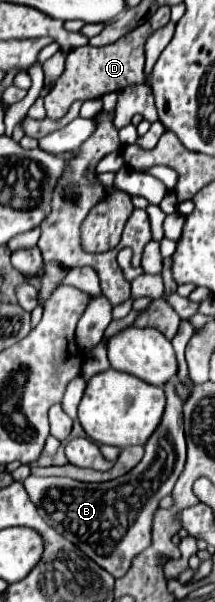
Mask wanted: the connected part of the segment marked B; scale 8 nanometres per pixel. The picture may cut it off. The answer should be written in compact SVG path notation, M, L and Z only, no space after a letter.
M172 381L168 385L164 385L164 391L166 391L166 411L164 411L162 423L152 433L150 441L144 445L146 453L144 453L142 461L130 473L126 473L126 475L122 475L114 481L104 481L104 483L82 483L82 481L74 481L74 479L68 479L68 477L32 477L32 475L24 481L24 487L26 487L32 503L36 503L38 511L42 513L42 519L50 527L54 527L60 535L64 535L66 539L76 543L96 563L98 563L98 557L100 557L100 567L110 571L114 577L118 577L118 575L124 577L128 567L130 567L132 557L138 555L140 551L144 551L146 547L150 547L152 521L154 521L154 513L160 507L160 499L172 493L174 483L176 483L176 479L180 477L180 473L184 471L184 465L186 465L182 401L178 401L178 395L174 393L174 383Z

